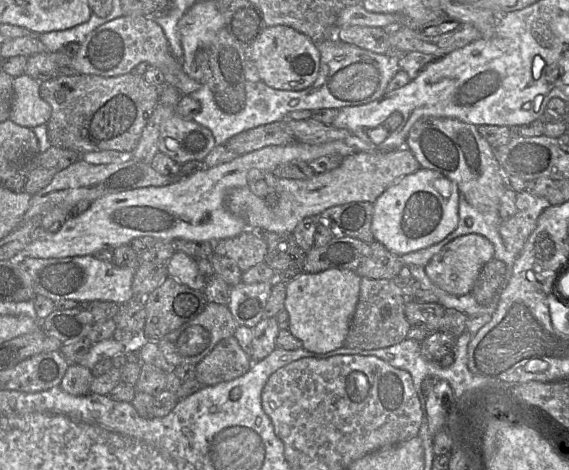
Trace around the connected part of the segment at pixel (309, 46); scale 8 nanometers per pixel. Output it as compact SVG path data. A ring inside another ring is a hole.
M283 25L265 27L253 44L245 48L245 56L256 66L260 81L279 90L308 88L317 79L320 69L320 53L316 44L306 35Z

